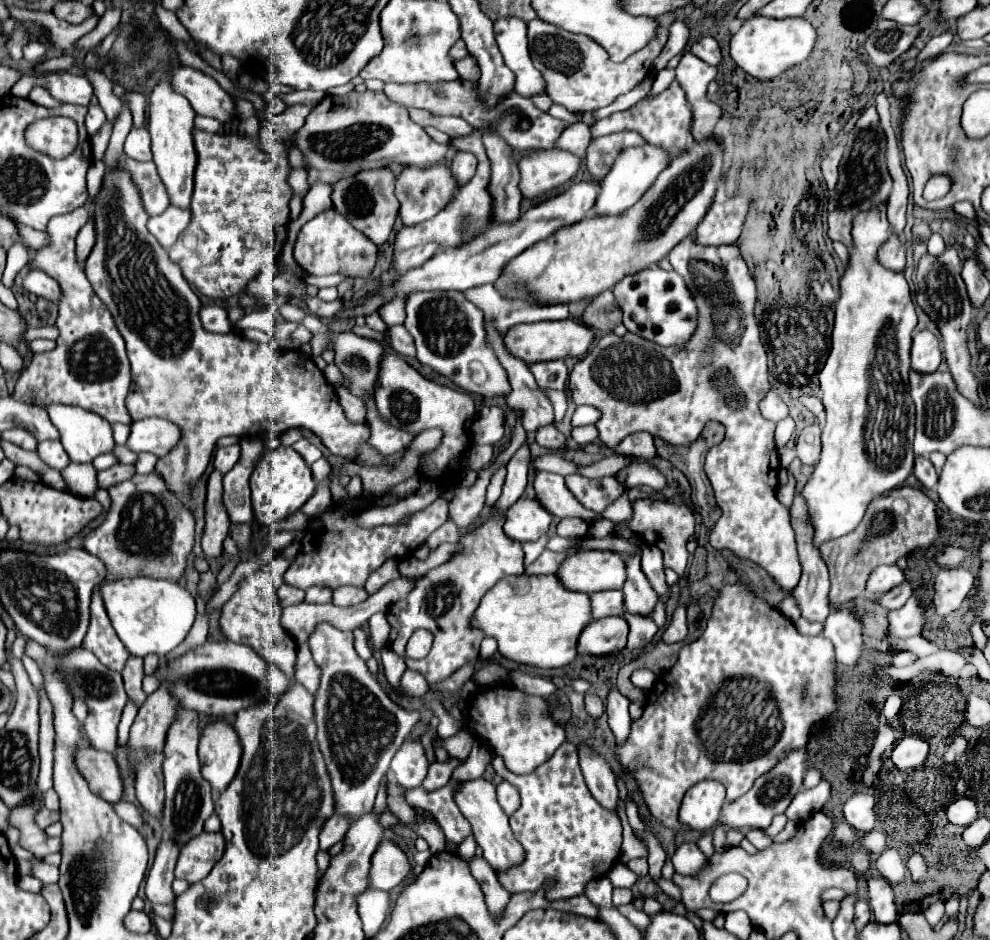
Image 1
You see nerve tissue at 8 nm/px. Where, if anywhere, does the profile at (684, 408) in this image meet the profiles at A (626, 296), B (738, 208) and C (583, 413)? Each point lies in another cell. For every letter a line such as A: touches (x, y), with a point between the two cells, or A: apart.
A: touches (697, 319)
B: touches (710, 244)
C: touches (595, 408)

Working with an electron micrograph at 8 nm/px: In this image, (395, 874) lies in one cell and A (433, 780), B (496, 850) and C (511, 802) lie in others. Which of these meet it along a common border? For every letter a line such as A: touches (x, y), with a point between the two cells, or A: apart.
A: apart
B: apart
C: apart

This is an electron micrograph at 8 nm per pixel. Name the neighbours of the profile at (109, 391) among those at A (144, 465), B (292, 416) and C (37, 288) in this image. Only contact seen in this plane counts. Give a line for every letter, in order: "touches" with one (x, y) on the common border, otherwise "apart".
A: apart
B: touches (119, 334)
C: touches (53, 278)

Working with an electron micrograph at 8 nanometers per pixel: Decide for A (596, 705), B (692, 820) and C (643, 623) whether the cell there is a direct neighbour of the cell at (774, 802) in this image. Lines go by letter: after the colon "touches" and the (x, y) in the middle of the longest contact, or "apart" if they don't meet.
A: apart
B: touches (720, 811)
C: apart

